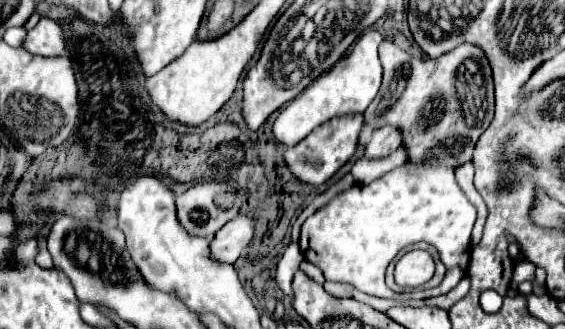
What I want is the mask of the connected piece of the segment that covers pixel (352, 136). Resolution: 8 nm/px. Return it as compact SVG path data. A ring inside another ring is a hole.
M364 114L336 116L336 118L320 124L316 130L312 130L302 142L288 148L284 152L284 160L298 180L310 182L312 186L320 186L328 178L332 178L338 172L338 168L342 168L354 156L354 152L358 148L358 136L360 136L364 124L366 124Z

